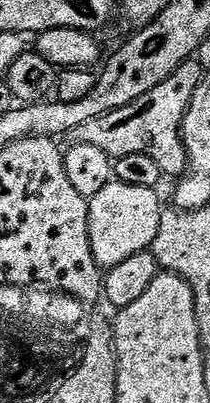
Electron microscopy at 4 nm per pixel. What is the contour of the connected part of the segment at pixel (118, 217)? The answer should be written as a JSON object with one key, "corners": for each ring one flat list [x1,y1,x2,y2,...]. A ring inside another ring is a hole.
{"corners":[[113,180,89,199,89,248,93,248,93,260,97,260,104,271,129,260,129,256,137,256,137,252,151,249,165,209,157,195,155,190]]}

